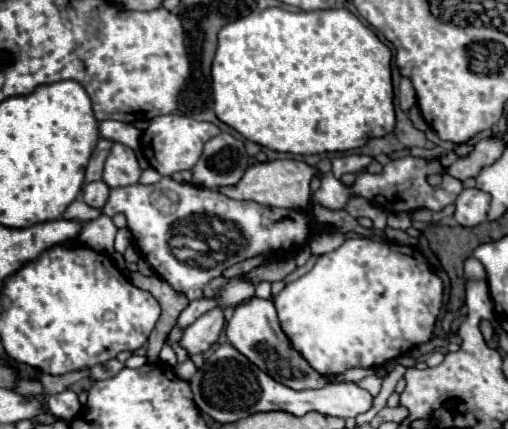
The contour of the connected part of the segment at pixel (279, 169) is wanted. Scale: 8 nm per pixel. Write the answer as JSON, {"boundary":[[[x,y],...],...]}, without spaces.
{"boundary":[[[275,159],[269,163],[251,165],[235,187],[217,187],[217,191],[227,197],[233,197],[233,199],[253,199],[253,201],[257,201],[261,205],[269,205],[269,207],[289,207],[289,209],[305,211],[305,209],[309,209],[309,197],[311,197],[309,181],[313,175],[319,175],[317,169],[303,161]]]}

